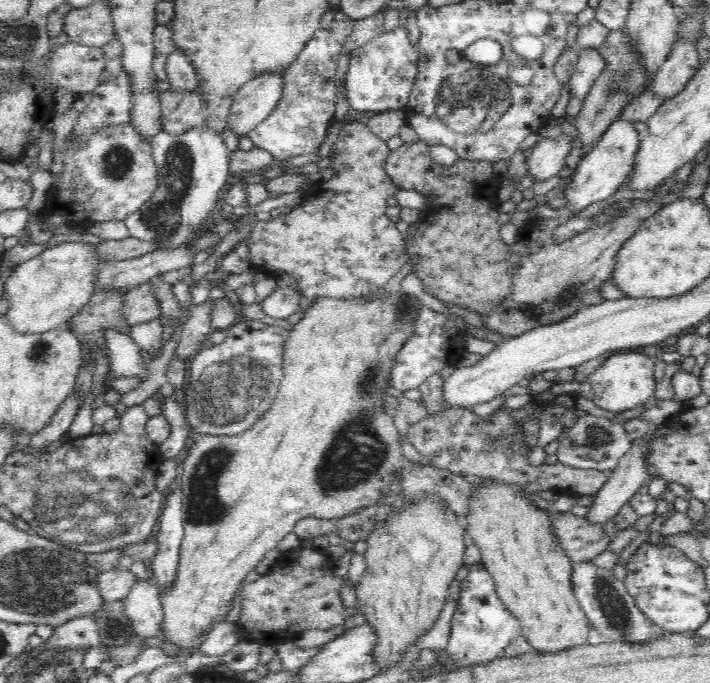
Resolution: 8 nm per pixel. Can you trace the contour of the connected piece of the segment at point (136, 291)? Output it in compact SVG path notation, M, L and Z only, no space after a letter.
M149 281L128 289L124 294L122 314L131 327L160 317L159 302L153 295L153 283Z

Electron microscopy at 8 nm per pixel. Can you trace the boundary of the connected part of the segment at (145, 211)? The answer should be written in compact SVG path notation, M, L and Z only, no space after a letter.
M199 127L182 133L170 133L160 131L150 144L153 157L157 164L157 187L148 202L142 204L138 211L128 215L123 223L128 227L130 236L153 242L155 246L161 246L161 250L172 248L184 248L190 245L200 233L200 224L212 211L222 193L222 186L226 184L229 175L229 152L224 145L220 132L210 127Z

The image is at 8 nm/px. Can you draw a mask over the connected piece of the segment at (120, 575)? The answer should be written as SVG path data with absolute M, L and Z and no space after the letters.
M117 567L101 572L94 581L98 585L102 601L122 601L136 584L138 577L129 568L118 569Z

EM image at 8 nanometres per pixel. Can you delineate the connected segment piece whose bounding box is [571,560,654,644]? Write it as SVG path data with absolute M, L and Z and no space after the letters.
M586 560L573 564L571 579L576 599L586 613L590 627L604 636L606 640L646 644L654 639L652 622L636 607L634 599L626 591L625 584L614 577L612 569L598 568L591 563L591 560Z

